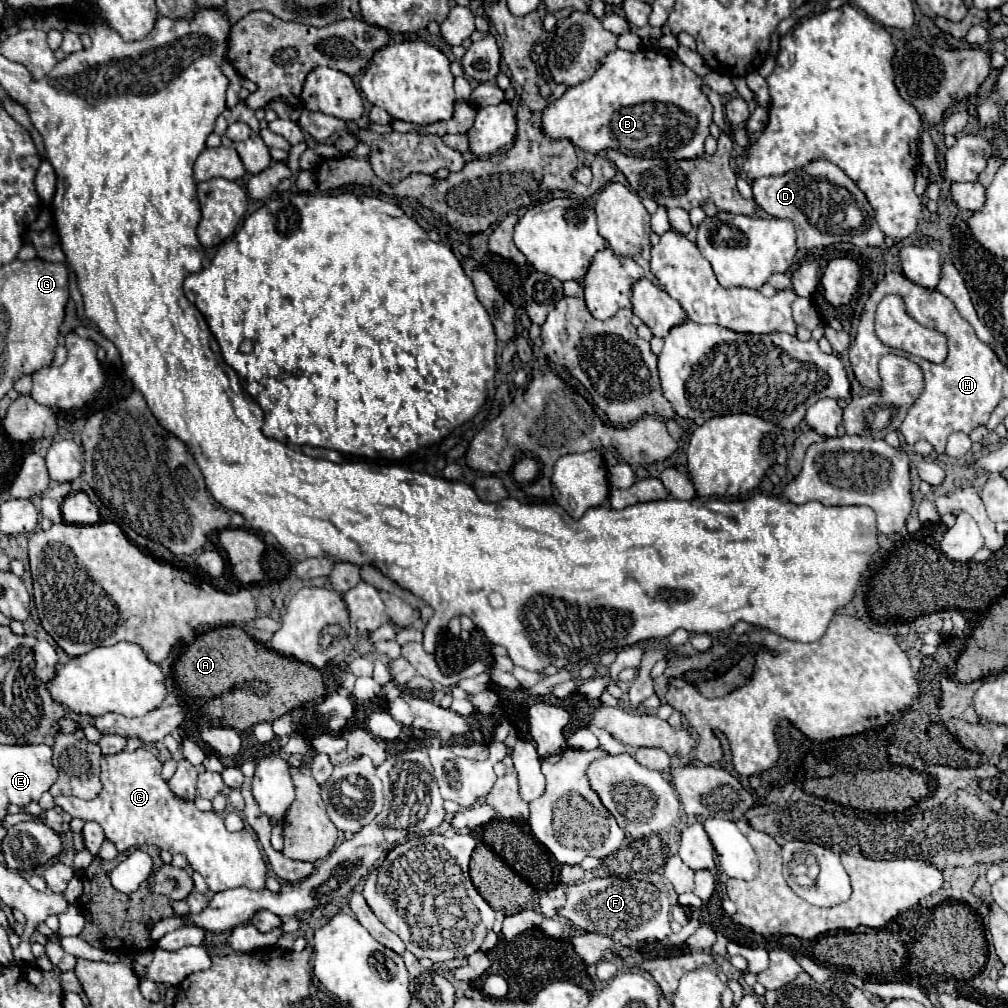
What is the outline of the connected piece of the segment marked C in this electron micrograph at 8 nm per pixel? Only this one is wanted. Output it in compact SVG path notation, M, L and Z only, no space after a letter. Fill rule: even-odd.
M141 747L133 753L121 751L115 755L103 755L101 783L103 791L91 801L55 797L55 803L73 817L99 823L105 837L115 843L121 853L141 845L155 845L171 853L183 853L189 865L205 877L213 893L233 887L247 887L253 891L265 889L267 865L253 835L247 829L231 833L215 811L201 813L193 803L175 799L167 783L161 779L161 761L151 751Z

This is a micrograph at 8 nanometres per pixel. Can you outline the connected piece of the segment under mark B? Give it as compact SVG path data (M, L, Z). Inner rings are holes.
M639 49L635 53L629 51L613 51L603 59L603 65L595 71L595 75L575 87L569 87L561 99L551 103L543 113L543 131L553 139L569 139L573 145L583 151L597 153L601 149L615 149L623 155L631 157L647 157L647 159L689 159L695 155L703 155L703 143L709 135L709 123L713 115L713 107L707 97L701 93L701 85L709 85L719 95L733 93L733 83L729 77L719 73L709 73L705 77L697 77L689 67L685 67L677 57L659 53L655 49ZM643 103L673 103L677 107L647 107Z

